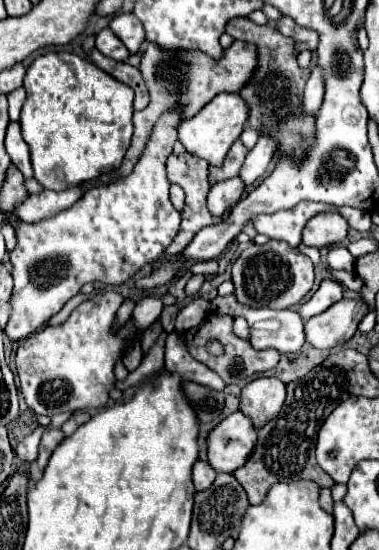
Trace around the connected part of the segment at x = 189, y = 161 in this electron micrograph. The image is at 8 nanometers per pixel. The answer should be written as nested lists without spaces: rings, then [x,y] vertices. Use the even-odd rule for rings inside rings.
[[[182,154],[182,156],[168,156],[166,160],[166,172],[168,172],[168,180],[172,184],[178,184],[184,192],[186,192],[186,206],[184,206],[184,212],[181,213],[181,224],[172,246],[168,246],[168,254],[164,256],[174,256],[174,254],[180,254],[190,242],[192,238],[196,236],[196,232],[208,224],[216,224],[220,222],[220,218],[212,218],[208,214],[208,208],[206,208],[206,196],[208,196],[208,190],[210,190],[210,184],[208,184],[208,162],[194,156],[194,154]]]

